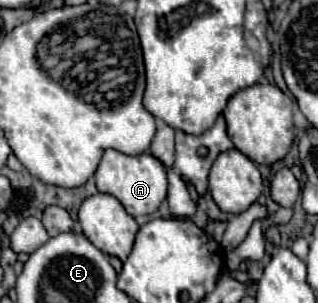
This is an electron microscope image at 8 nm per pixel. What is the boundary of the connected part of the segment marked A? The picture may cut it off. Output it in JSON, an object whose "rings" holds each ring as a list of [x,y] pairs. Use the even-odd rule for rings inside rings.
{"rings":[[[107,149],[103,153],[103,159],[101,159],[99,167],[97,167],[95,181],[97,181],[97,189],[101,193],[109,193],[109,195],[117,197],[131,217],[155,213],[157,207],[161,205],[161,201],[167,197],[165,165],[157,157],[153,157],[151,153],[131,157],[131,155],[125,155],[121,151]]]}

